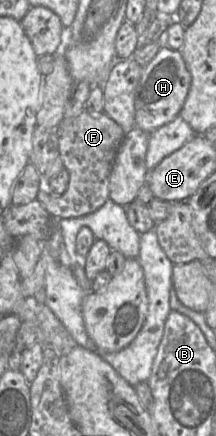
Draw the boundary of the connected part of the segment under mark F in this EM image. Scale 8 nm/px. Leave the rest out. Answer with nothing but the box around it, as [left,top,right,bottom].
[38,110,125,220]

